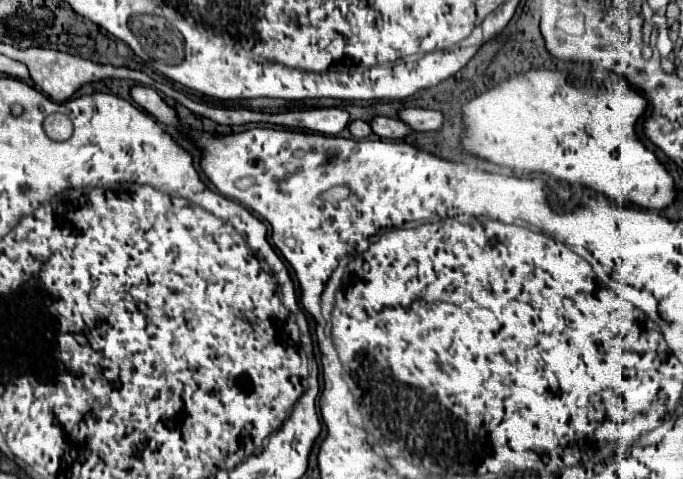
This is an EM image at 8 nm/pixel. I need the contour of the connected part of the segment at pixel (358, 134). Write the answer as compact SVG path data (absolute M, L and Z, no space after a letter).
M355 120L349 124L349 130L353 134L353 138L367 138L373 134L373 130L369 130L369 122L365 120Z

